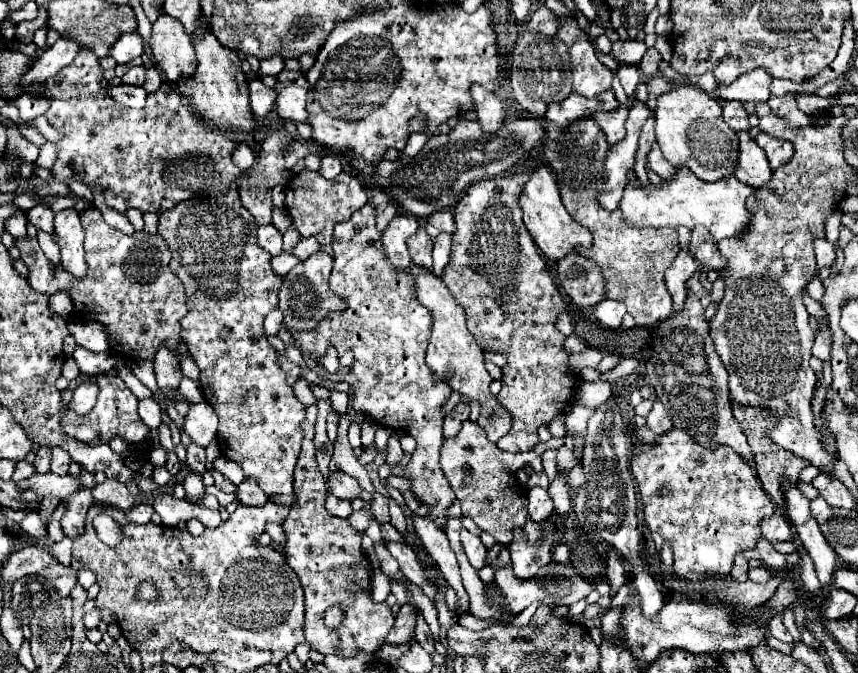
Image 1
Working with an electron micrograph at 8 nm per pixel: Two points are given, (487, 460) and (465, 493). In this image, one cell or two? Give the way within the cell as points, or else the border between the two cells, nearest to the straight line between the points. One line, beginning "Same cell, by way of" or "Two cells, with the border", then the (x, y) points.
Same cell, by way of (476, 477)

